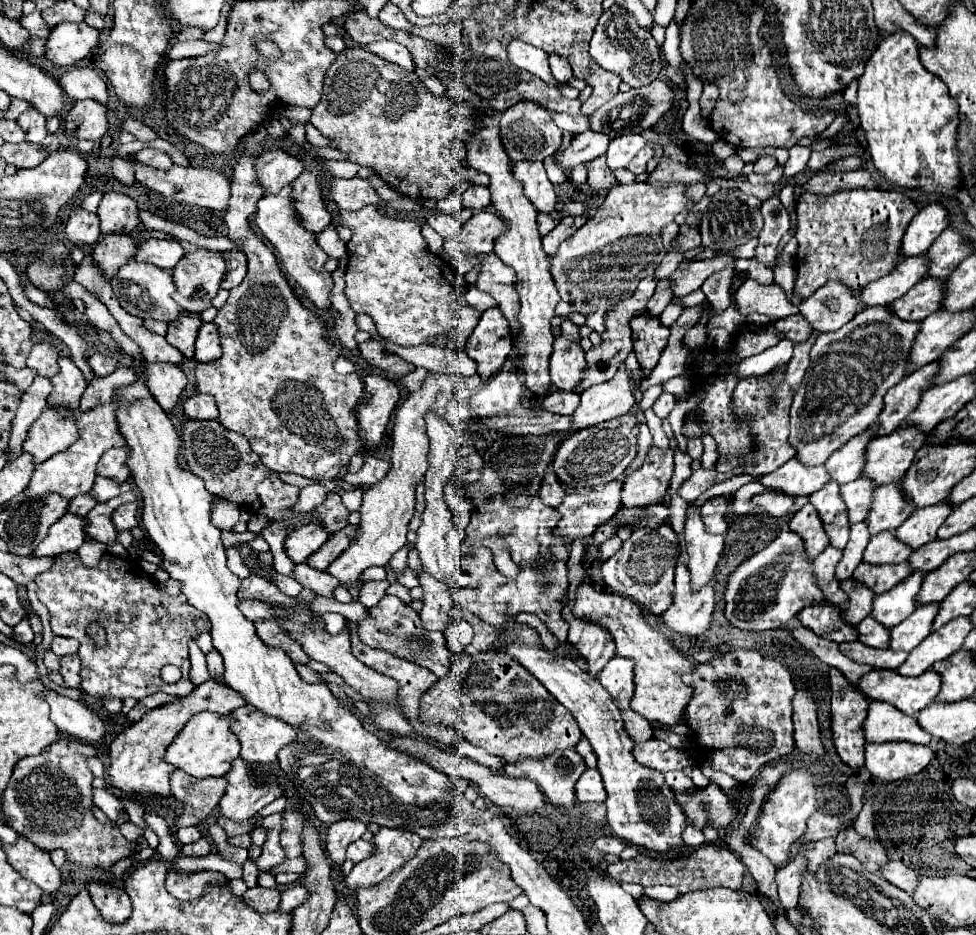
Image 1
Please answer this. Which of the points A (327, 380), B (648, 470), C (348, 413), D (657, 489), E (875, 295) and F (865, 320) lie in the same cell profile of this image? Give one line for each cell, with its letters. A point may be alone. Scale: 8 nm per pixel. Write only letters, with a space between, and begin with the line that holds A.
A C
B D
E
F

